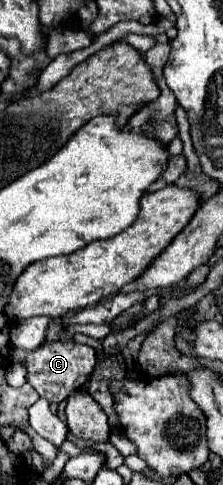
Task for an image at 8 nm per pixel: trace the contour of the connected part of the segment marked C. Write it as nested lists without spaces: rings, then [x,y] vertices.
[[[55,341],[55,343],[41,343],[35,351],[31,351],[25,359],[23,365],[27,369],[27,383],[37,391],[39,397],[51,401],[51,403],[61,403],[67,399],[69,393],[73,393],[75,389],[83,387],[87,383],[87,379],[91,377],[93,369],[95,369],[97,357],[95,351],[87,345],[75,343],[75,341]]]

